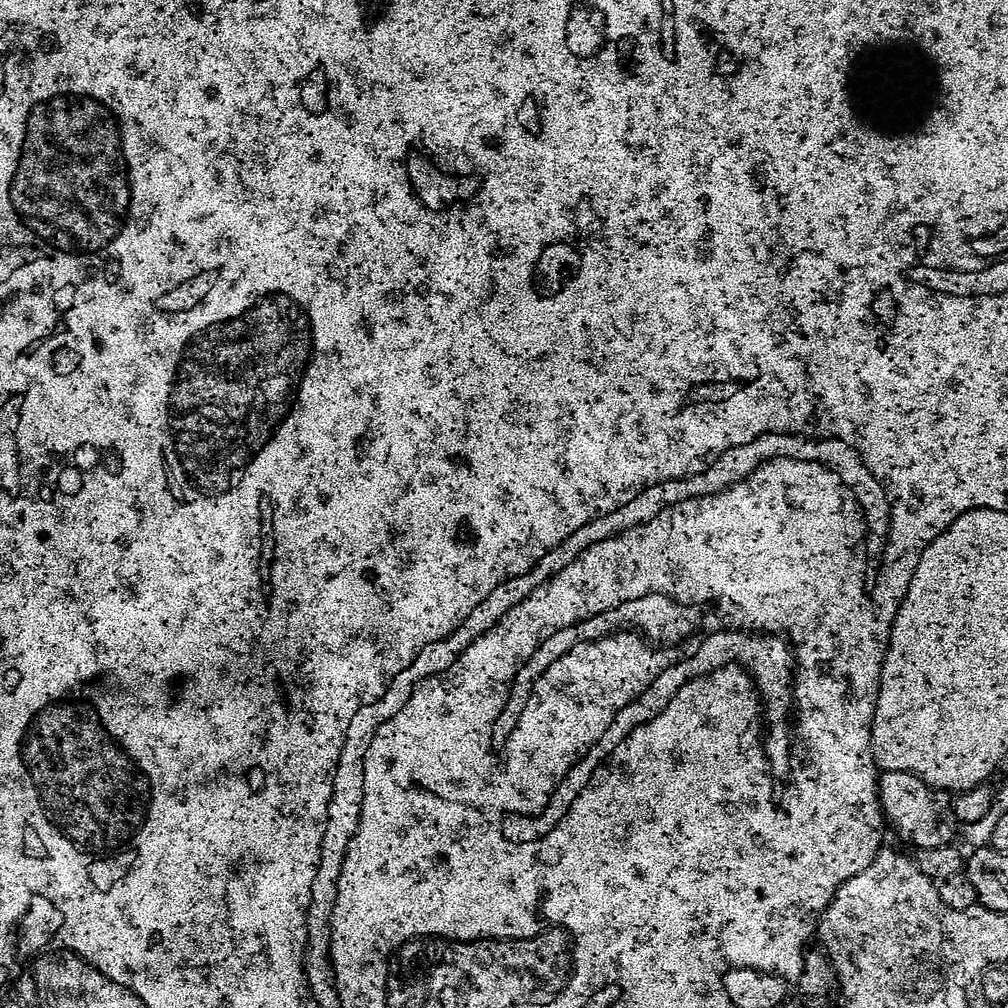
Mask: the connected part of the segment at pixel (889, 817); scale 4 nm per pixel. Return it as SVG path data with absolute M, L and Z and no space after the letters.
M881 771L878 776L880 807L884 810L885 821L916 850L943 848L953 843L952 835L957 835L958 824L951 811L943 812L933 796L934 790L922 778L909 772Z

